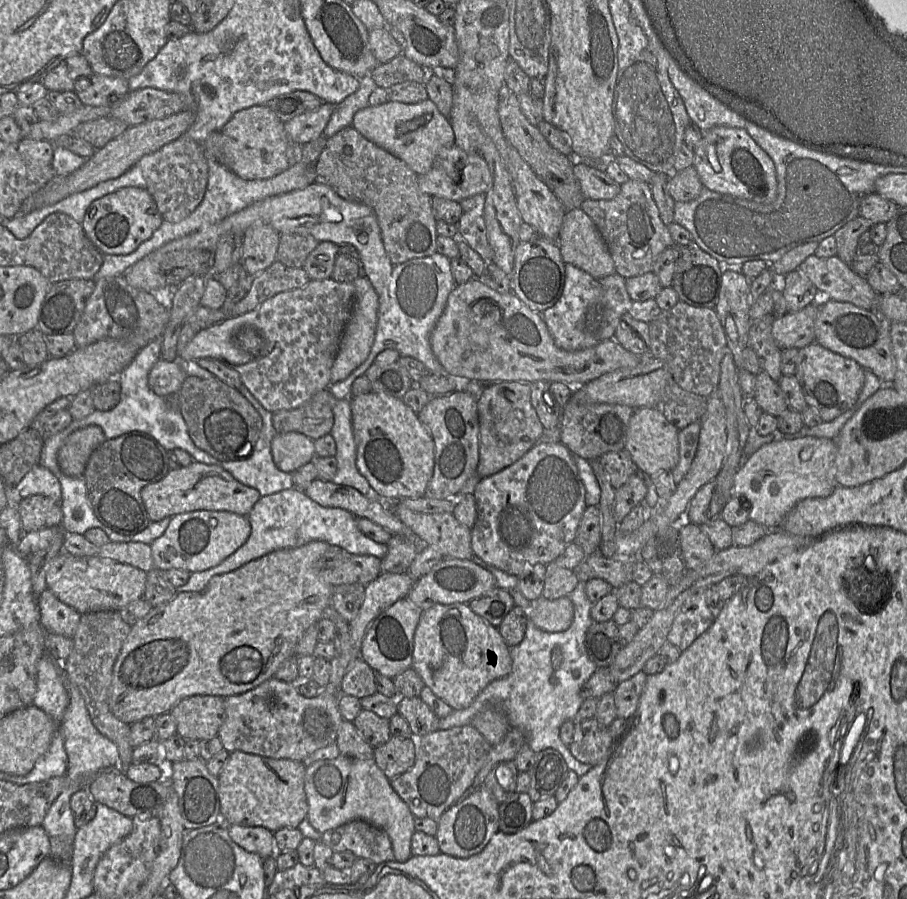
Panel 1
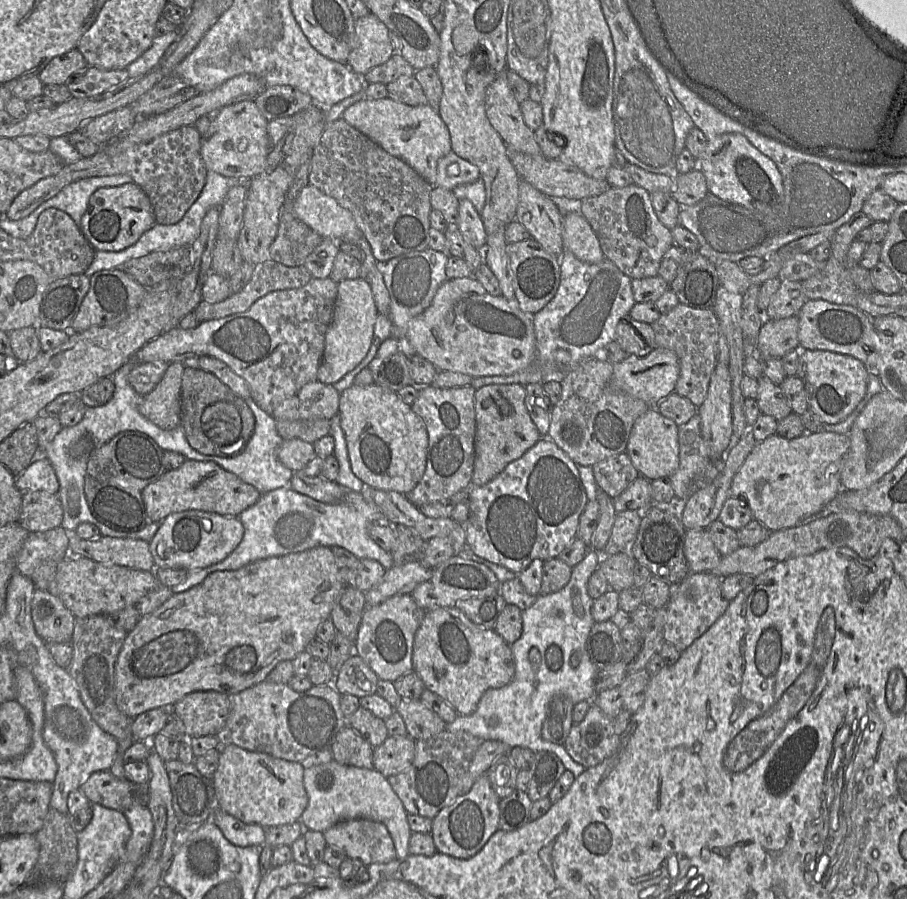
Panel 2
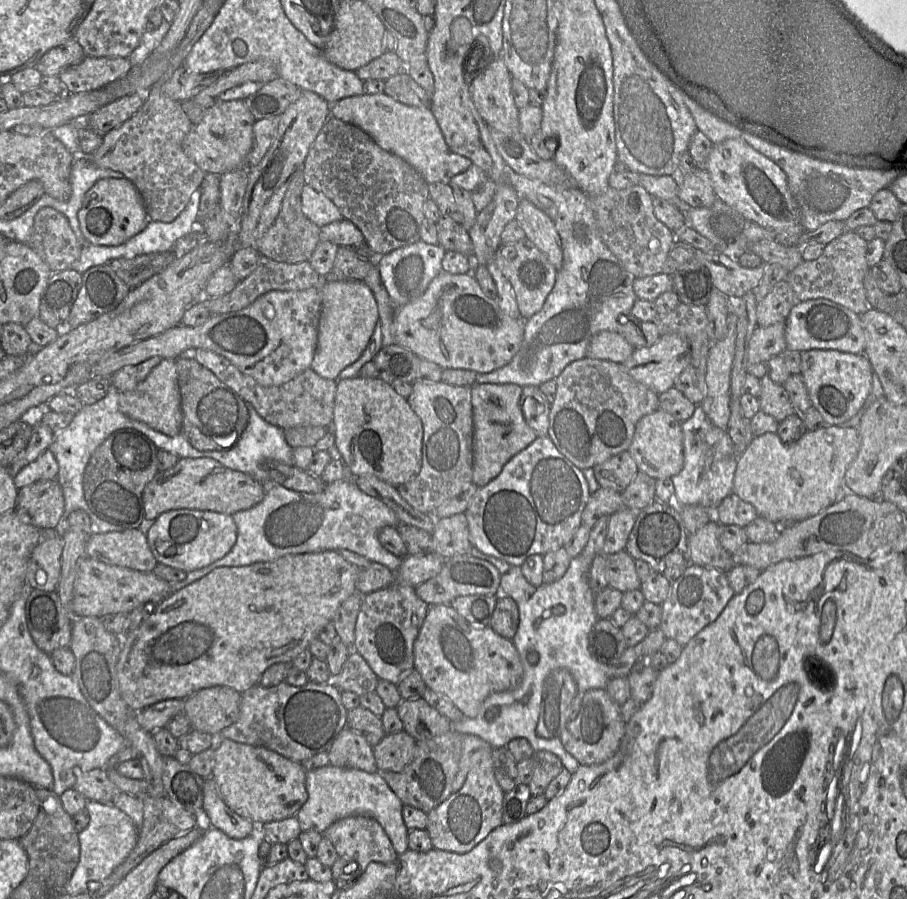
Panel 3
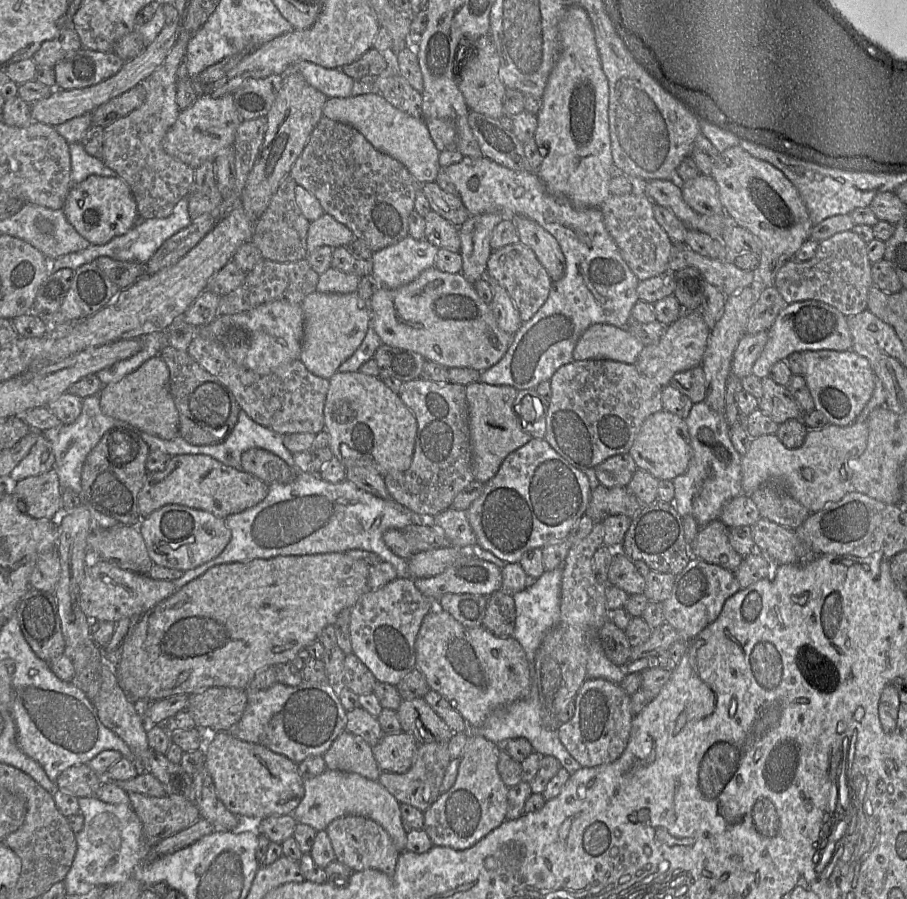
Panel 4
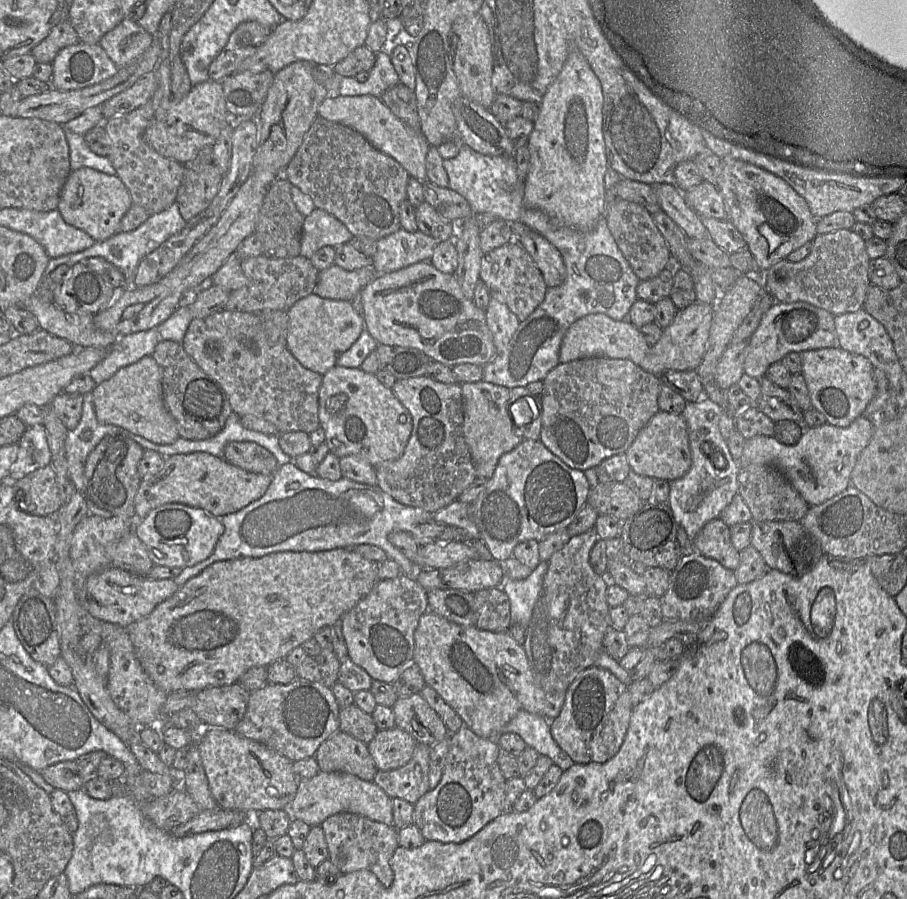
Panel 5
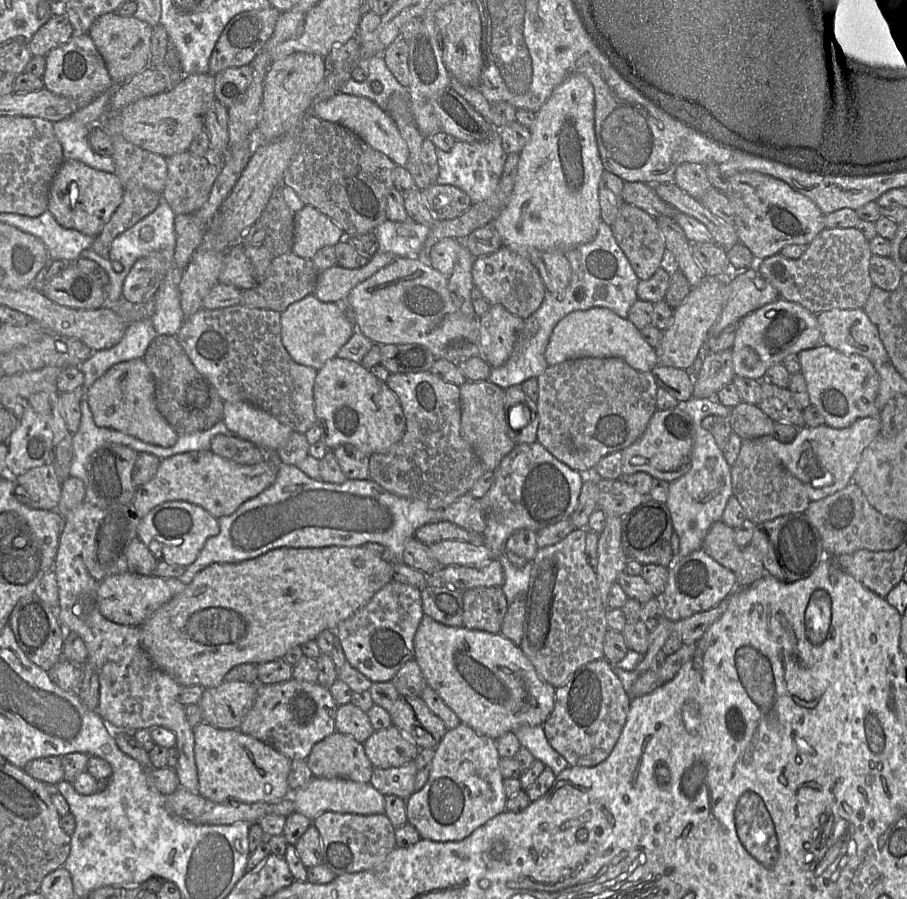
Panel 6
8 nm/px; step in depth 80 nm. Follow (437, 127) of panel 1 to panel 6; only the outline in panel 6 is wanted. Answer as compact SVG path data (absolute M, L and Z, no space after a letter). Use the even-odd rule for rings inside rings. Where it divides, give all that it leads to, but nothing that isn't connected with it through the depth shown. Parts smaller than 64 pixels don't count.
M337 93L327 100L315 102L311 107L311 113L323 120L336 123L347 128L358 135L371 148L388 156L397 166L405 167L409 156L409 151L405 140L401 137L399 129L391 116L370 99Z

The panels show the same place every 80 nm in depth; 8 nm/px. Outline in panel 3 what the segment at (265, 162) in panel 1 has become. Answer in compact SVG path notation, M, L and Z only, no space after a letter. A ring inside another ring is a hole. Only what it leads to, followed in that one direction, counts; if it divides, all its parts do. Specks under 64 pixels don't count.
M244 100L220 101L204 110L201 121L193 126L183 141L185 154L205 173L223 173L246 169L254 134L255 118Z

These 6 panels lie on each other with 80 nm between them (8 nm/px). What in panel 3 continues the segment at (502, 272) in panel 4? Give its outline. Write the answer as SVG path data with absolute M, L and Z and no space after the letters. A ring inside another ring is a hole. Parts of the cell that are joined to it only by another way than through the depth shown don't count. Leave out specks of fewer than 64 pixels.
M529 239L501 244L494 254L494 261L505 278L511 283L520 318L527 321L538 313L552 291L558 271Z

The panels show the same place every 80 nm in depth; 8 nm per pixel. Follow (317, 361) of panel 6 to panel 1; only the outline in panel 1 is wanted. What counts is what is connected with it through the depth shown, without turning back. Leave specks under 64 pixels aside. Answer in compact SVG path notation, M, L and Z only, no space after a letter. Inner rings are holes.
M359 276L352 281L355 287L355 300L350 318L340 339L339 348L331 367L331 384L344 380L368 357L375 337L379 309L379 295L365 276Z

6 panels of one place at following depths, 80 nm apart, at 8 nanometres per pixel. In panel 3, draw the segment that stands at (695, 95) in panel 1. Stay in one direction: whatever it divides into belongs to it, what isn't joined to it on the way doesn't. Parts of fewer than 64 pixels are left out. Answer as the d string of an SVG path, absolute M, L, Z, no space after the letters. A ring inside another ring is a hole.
M683 90L680 91L681 98L690 111L697 129L713 144L719 144L727 139L740 139L743 130L720 119L696 103Z

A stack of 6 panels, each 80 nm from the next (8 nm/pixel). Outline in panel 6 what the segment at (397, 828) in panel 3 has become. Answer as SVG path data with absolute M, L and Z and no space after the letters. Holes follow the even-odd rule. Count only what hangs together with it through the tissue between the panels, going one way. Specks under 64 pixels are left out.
M314 778L305 786L292 791L295 812L314 820L325 812L374 815L385 813L385 795L370 783L360 783L341 778Z

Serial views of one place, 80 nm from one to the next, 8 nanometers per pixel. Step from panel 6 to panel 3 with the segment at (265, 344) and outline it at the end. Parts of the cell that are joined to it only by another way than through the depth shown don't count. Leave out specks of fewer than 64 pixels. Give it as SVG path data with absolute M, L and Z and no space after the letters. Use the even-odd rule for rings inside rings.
M196 349L191 352L198 363L230 387L245 403L250 403L267 423L282 430L307 426L331 427L336 380L324 379L311 369L307 369L285 384L266 387L258 384L252 377L243 374L228 359L215 352L204 349Z

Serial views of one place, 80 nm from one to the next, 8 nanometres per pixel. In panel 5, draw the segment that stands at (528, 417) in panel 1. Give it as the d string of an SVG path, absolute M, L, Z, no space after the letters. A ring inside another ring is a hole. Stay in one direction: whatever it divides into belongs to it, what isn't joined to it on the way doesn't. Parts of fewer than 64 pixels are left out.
M483 380L461 384L463 437L478 478L490 479L499 459L523 441L523 438L515 433L515 427L507 409L510 390Z

